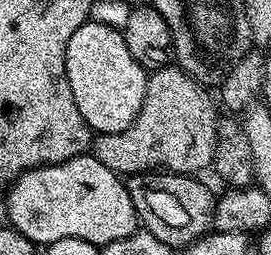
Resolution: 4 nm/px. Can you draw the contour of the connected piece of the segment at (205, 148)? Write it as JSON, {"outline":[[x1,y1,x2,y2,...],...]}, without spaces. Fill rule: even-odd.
{"outline":[[171,63,162,69,153,70,146,78,146,94,144,103,132,119,128,127,119,133,100,133,93,138,92,155,104,163,113,173,119,175,133,175,135,173,149,173,159,167,181,173,183,175,201,174,201,169,209,170,214,164,214,152,218,146,219,110,214,110,214,101,206,93,199,82,186,72]]}

